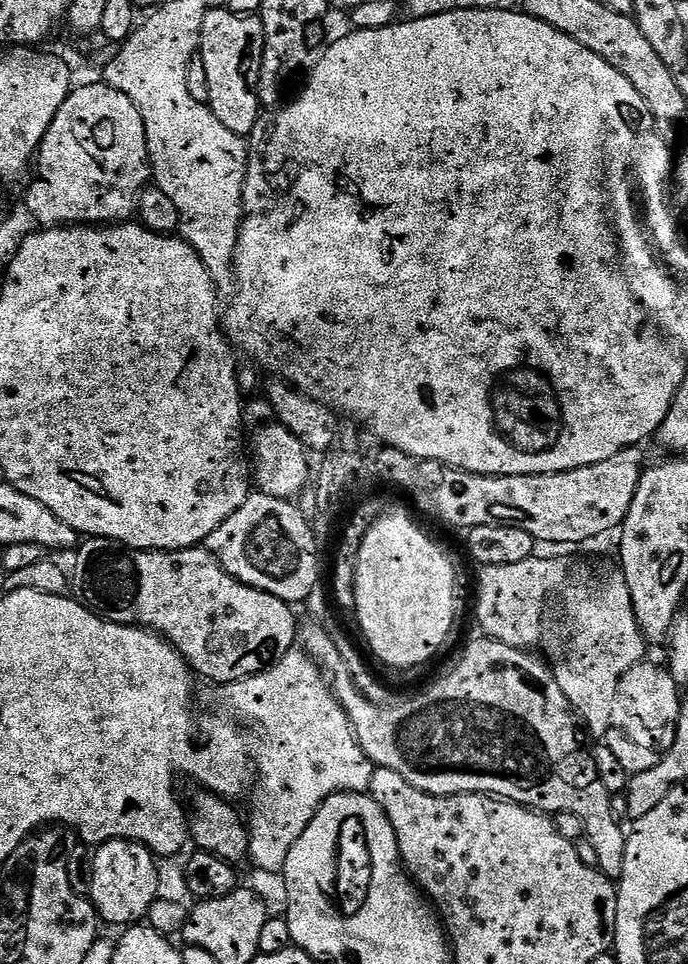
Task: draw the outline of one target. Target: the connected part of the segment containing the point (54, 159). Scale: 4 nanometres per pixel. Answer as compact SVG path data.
M97 82L97 84L84 84L73 87L69 92L66 102L54 114L50 122L50 130L40 143L40 151L34 160L34 175L31 177L28 188L28 212L37 220L37 225L44 228L63 228L65 226L107 226L110 224L122 224L131 221L137 215L140 196L150 184L150 165L148 162L148 143L146 142L146 126L142 122L142 114L138 114L138 106L130 102L126 94L114 90L109 84Z

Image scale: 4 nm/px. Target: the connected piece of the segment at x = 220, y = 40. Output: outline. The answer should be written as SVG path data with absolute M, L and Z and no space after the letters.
M209 8L202 22L198 55L206 66L206 79L210 85L207 106L234 134L251 137L254 126L262 115L260 96L256 87L260 81L264 57L264 23L259 15L234 14L228 8Z

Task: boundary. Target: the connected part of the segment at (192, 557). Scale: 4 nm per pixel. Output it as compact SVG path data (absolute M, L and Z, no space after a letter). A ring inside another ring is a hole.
M98 536L85 539L79 545L76 554L76 573L73 571L70 576L70 584L74 589L75 599L79 600L85 608L92 609L97 616L101 616L103 620L108 620L112 624L130 624L137 628L146 628L149 632L163 636L169 644L173 644L180 651L180 657L187 662L188 667L192 669L197 677L205 676L206 679L213 680L216 686L233 684L242 678L258 674L263 668L268 668L272 665L275 660L282 659L297 643L298 624L296 628L296 616L292 613L293 605L289 601L278 599L274 594L266 594L262 590L251 588L242 582L238 582L220 565L216 555L213 552L209 552L207 547L173 548L171 552L129 550L125 544L119 544L116 540L107 540Z

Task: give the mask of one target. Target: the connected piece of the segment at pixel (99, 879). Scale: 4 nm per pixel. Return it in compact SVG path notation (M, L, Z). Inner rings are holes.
M111 840L92 852L92 895L96 915L108 924L136 926L147 917L152 903L161 895L157 857L144 844L133 840Z

